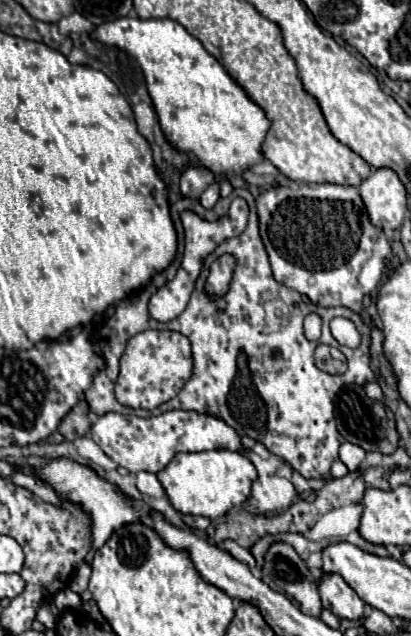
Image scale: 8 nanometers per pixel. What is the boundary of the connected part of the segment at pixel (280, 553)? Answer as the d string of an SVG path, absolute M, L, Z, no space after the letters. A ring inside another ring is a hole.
M274 543L268 549L266 563L262 567L262 581L270 589L292 599L302 613L320 617L322 601L318 595L318 587L312 581L306 563L290 545Z

